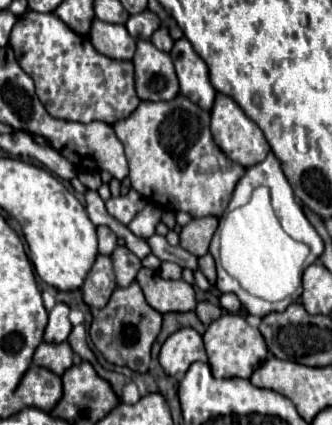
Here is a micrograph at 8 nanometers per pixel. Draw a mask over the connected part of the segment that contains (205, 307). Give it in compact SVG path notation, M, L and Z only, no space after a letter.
M207 300L199 302L199 304L197 304L197 308L195 308L195 312L197 312L199 320L201 320L205 326L209 326L213 320L217 320L217 318L223 314L223 310L221 310L219 306L215 306L215 304L207 302Z

